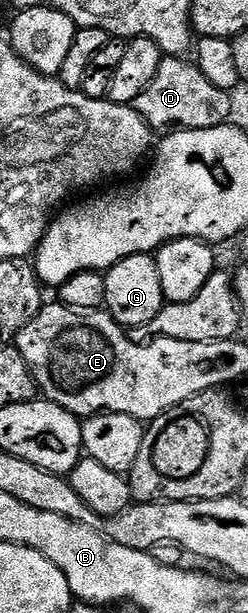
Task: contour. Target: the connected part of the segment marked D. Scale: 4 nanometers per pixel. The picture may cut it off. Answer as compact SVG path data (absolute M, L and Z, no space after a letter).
M165 57L157 65L157 77L149 81L145 93L135 99L133 106L152 132L170 133L224 126L230 120L227 118L231 115L231 98L228 92L210 84L195 62L183 57Z

